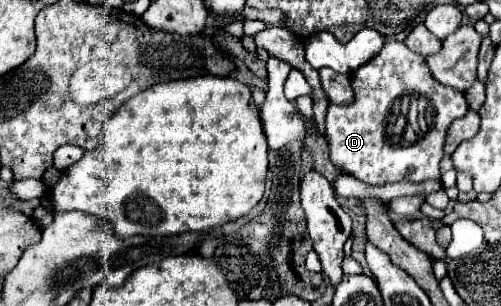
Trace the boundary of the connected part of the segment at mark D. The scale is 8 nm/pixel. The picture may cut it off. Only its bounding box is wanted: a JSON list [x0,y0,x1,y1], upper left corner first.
[326,41,468,185]

